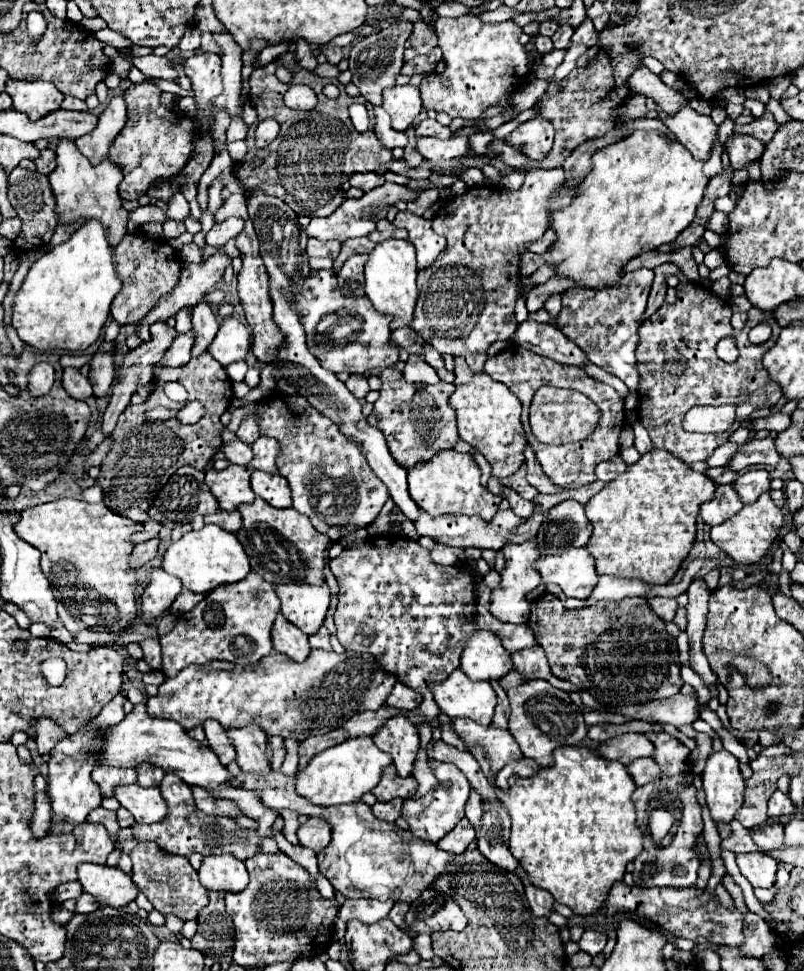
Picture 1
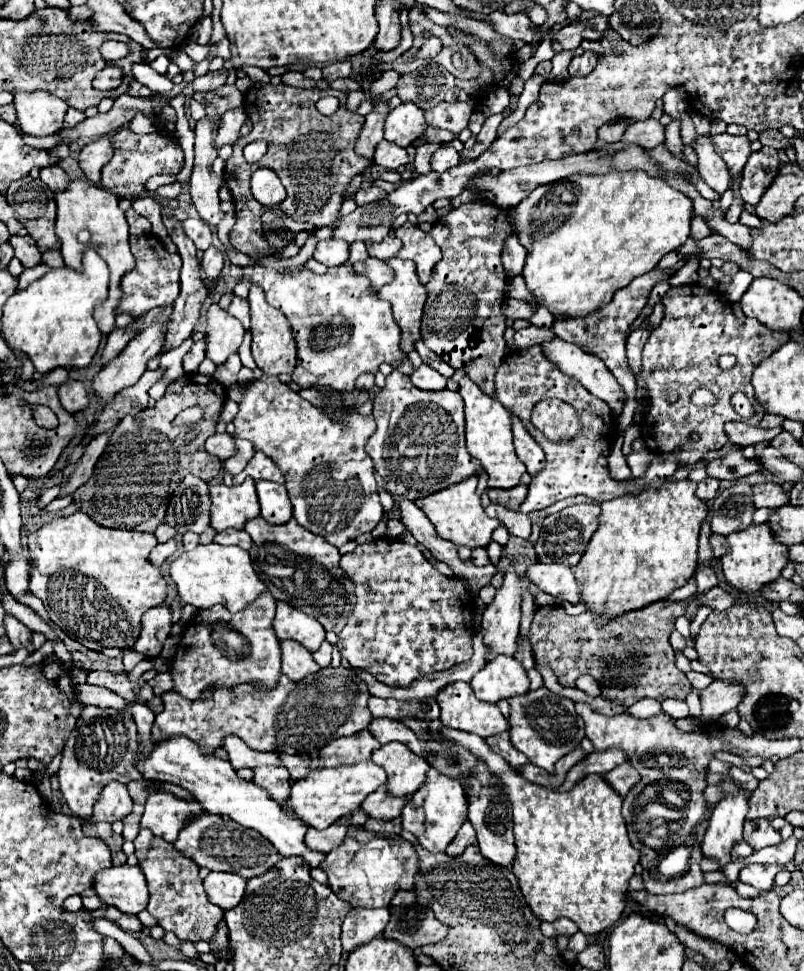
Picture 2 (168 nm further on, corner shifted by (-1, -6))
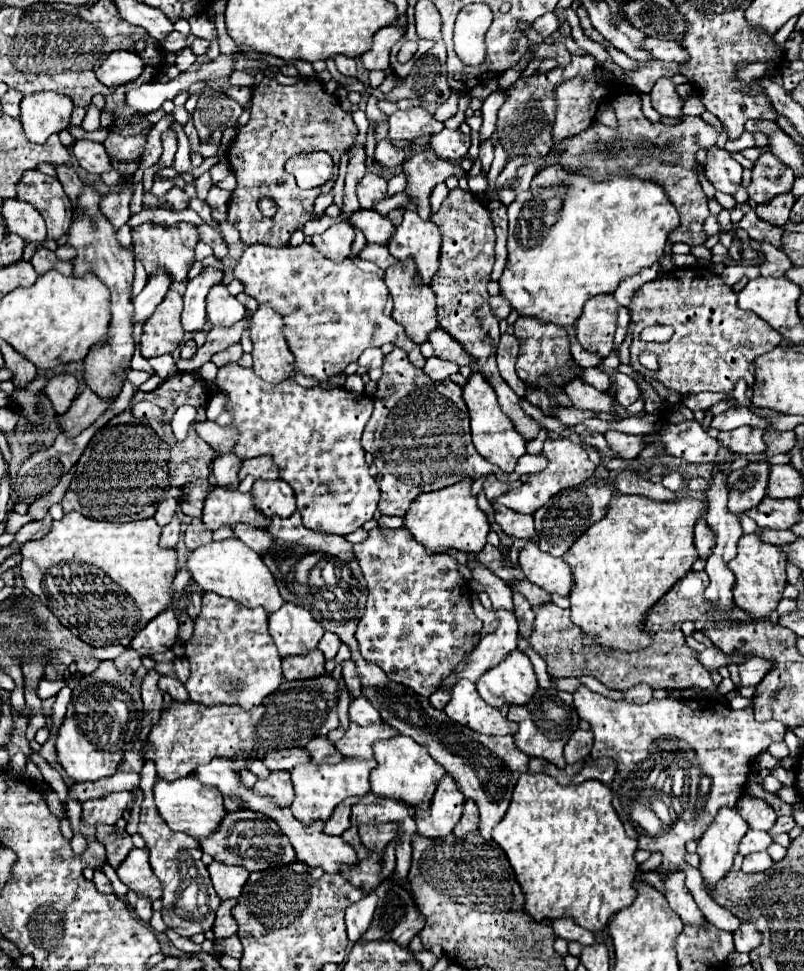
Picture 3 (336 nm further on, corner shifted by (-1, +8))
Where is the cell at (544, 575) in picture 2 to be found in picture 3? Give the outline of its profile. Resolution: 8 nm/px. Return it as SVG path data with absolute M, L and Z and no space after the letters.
M528 543L522 551L520 551L520 567L526 573L528 581L532 581L534 585L540 585L542 589L546 589L548 593L560 593L560 595L568 595L574 583L574 575L570 565L560 559L560 557L552 557L550 553L540 551L540 547L536 543Z

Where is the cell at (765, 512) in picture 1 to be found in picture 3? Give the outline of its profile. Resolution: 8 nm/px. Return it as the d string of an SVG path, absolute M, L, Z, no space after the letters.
M762 529L756 533L742 535L738 541L738 555L728 563L728 567L736 577L736 583L732 587L734 603L744 611L748 611L752 619L768 617L776 609L778 601L782 599L782 591L788 583L784 571L786 563L788 563L786 553L778 545L762 541Z

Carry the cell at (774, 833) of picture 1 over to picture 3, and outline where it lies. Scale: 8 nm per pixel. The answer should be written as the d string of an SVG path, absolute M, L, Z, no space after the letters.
M742 795L736 809L744 817L744 821L750 825L750 829L770 831L776 823L776 813L764 799L758 799L752 795Z

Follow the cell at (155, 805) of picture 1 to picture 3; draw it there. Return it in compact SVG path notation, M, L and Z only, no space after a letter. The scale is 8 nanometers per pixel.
M190 775L176 779L176 781L160 781L158 779L154 785L154 801L156 801L160 817L168 823L168 827L172 831L188 833L194 839L202 839L208 833L212 833L218 827L218 823L222 821L222 817L226 815L220 791L214 787L202 785L198 779L194 779Z

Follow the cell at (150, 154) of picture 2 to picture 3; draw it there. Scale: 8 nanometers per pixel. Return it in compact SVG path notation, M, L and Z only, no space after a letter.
M110 131L108 139L104 141L106 153L112 161L140 161L144 151L146 151L146 133L138 133L132 137L122 137L118 131Z

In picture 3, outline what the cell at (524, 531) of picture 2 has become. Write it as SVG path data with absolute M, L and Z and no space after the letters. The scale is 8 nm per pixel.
M496 501L492 503L492 507L494 507L494 519L500 523L504 533L518 537L518 539L530 539L536 535L532 515L516 513L512 509L504 509L504 505L498 505Z

